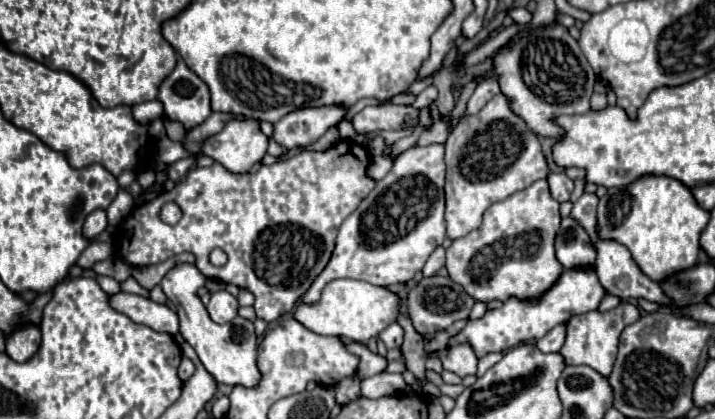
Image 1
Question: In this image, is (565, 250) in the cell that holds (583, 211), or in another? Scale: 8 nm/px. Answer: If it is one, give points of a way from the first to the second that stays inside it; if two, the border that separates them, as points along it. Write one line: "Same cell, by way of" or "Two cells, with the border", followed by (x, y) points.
Two cells, with the border (570, 216), (584, 228), (584, 231), (586, 231), (586, 233), (589, 235), (591, 244), (596, 248)

